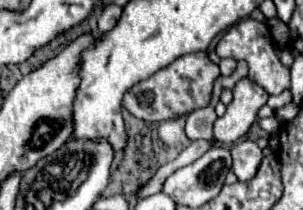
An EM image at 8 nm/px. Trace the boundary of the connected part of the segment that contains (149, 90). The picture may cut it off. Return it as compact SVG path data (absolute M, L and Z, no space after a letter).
M208 50L196 52L196 54L184 54L178 60L174 60L170 66L134 84L124 94L124 106L128 108L130 114L146 122L162 122L162 120L180 118L184 114L190 114L192 110L198 110L200 106L208 106L212 98L214 80L218 76L220 76L220 68L218 64L210 60Z

